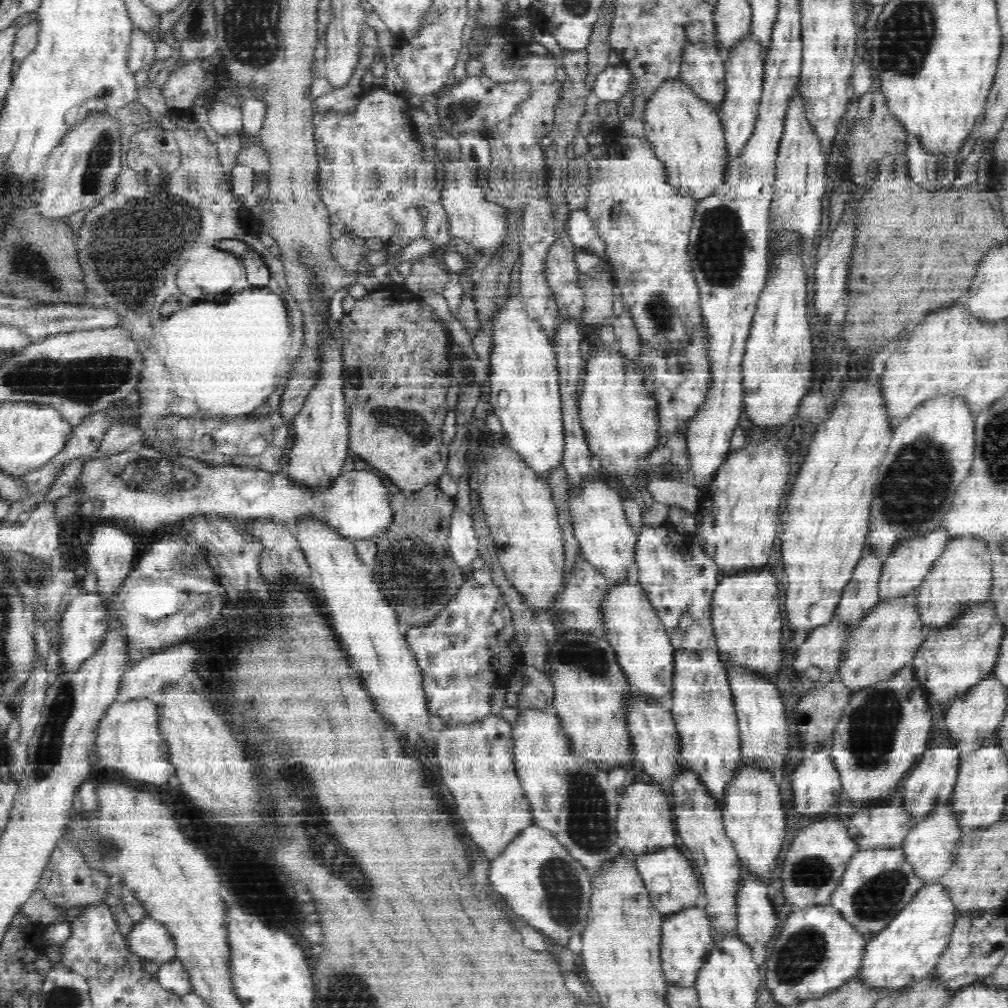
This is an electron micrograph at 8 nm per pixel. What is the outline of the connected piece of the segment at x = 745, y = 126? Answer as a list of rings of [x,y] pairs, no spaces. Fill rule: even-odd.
[[[750,29],[748,33],[745,33],[736,44],[720,50],[720,56],[723,58],[724,70],[726,71],[727,98],[722,111],[718,115],[728,143],[730,159],[740,154],[741,148],[744,148],[748,139],[754,134],[764,92],[766,55],[766,46],[763,46],[763,41],[755,35],[754,29]]]

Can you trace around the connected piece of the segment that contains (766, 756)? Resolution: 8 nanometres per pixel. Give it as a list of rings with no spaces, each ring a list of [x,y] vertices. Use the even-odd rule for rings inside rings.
[[[727,668],[731,689],[735,696],[736,716],[739,721],[744,767],[769,772],[777,781],[782,768],[786,766],[786,756],[790,752],[787,716],[780,693],[774,683],[758,679],[741,670]]]

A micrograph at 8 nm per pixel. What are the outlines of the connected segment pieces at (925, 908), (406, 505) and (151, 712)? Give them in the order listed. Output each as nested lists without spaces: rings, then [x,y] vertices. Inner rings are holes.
[[[943,881],[923,883],[912,900],[869,940],[860,970],[863,980],[889,991],[908,985],[912,980],[920,980],[937,967],[937,959],[952,940],[958,913],[951,891]]]
[[[438,485],[425,486],[419,491],[401,489],[391,496],[391,505],[395,512],[395,522],[377,538],[379,555],[372,566],[375,579],[388,602],[400,612],[400,624],[404,628],[410,624],[424,624],[424,620],[432,620],[438,616],[448,604],[452,604],[452,596],[456,596],[456,588],[462,582],[461,564],[452,560],[452,552],[448,552],[448,534],[452,499],[438,488]]]
[[[150,697],[116,701],[101,720],[96,746],[100,760],[112,769],[122,771],[130,779],[146,780],[152,784],[166,784],[178,769],[171,761],[171,747],[162,729],[163,707]]]

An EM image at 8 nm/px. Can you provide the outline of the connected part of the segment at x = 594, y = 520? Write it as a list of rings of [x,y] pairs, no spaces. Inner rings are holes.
[[[594,481],[579,494],[579,497],[571,498],[569,506],[583,558],[613,586],[628,583],[630,568],[638,564],[639,534],[634,532],[632,524],[626,518],[624,499],[618,491],[603,481]]]

